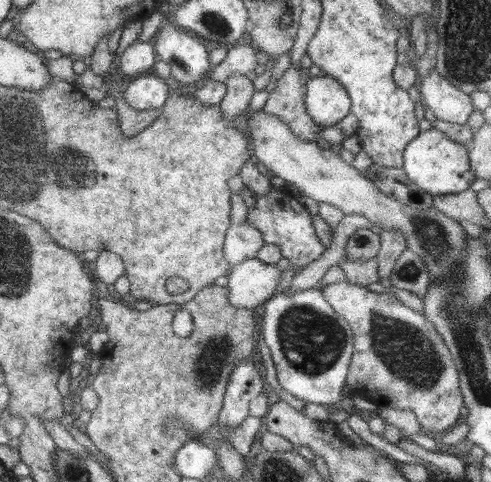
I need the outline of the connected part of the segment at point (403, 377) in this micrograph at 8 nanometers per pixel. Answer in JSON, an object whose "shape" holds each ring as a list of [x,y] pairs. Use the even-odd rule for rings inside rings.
{"shape":[[[347,280],[326,285],[321,290],[325,300],[342,316],[353,331],[353,353],[348,367],[346,384],[363,399],[378,407],[409,410],[415,414],[423,435],[445,434],[449,427],[460,422],[461,408],[464,407],[459,385],[459,373],[451,352],[444,344],[443,337],[434,324],[421,312],[405,306],[389,293],[377,293]]]}

